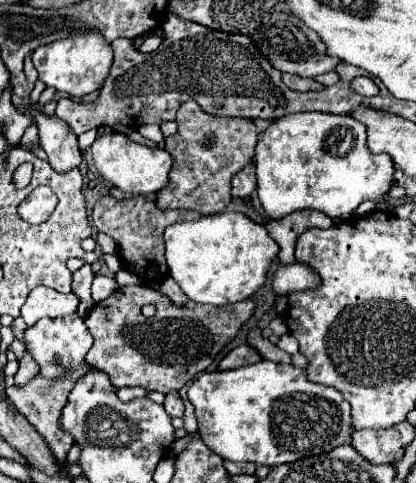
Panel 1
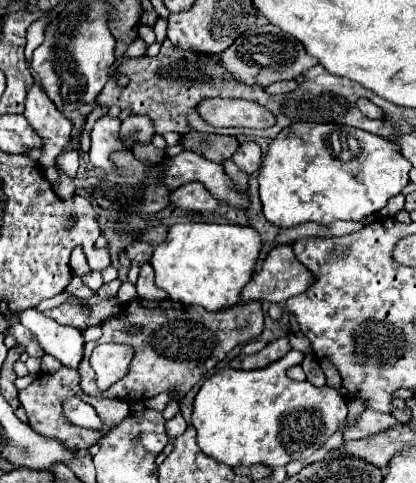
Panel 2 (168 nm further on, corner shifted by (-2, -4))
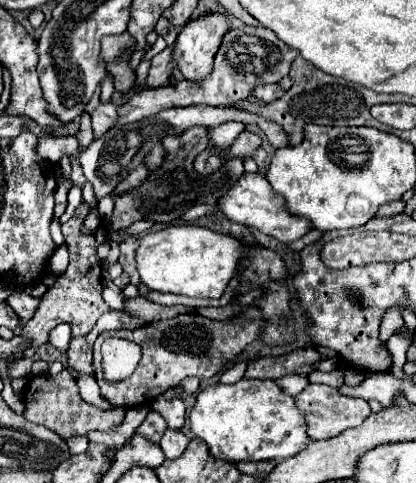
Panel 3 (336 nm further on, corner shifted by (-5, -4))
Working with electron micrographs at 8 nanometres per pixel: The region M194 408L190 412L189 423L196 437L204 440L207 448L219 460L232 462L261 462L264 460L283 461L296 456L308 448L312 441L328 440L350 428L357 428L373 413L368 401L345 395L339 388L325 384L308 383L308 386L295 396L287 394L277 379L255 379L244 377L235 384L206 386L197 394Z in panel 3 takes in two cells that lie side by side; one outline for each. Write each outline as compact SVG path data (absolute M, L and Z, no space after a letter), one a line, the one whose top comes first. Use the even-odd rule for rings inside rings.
M244 377L235 384L206 386L197 394L194 408L190 412L189 423L196 437L204 440L207 448L219 460L232 462L261 462L264 460L283 461L296 456L308 448L313 439L308 433L307 413L300 410L295 396L287 394L277 379L255 379Z
M308 383L295 398L300 410L307 413L308 433L313 441L328 440L350 428L357 428L373 413L368 401L345 395L339 392L339 388L325 384Z

